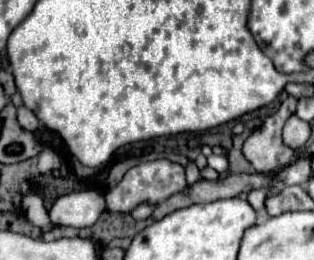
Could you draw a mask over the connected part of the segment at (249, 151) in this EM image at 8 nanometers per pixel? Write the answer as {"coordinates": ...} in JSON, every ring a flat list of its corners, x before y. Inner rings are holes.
{"coordinates":[[287,97,281,103,281,113,273,113,267,117,243,143,243,155,253,165,255,171,267,171,273,173,279,167,285,167,293,155,295,149,283,143,281,129,289,115,293,115,297,109,297,99]]}

